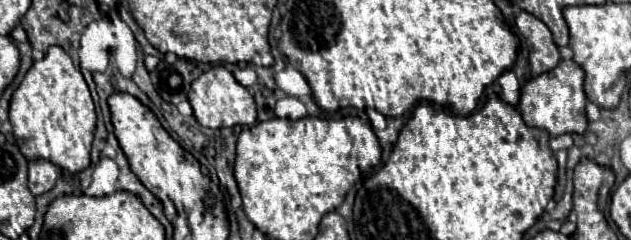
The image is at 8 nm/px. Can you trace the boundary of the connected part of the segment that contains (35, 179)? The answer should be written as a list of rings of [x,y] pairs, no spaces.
[[[47,160],[29,162],[29,190],[33,196],[41,196],[55,188],[61,170]]]

